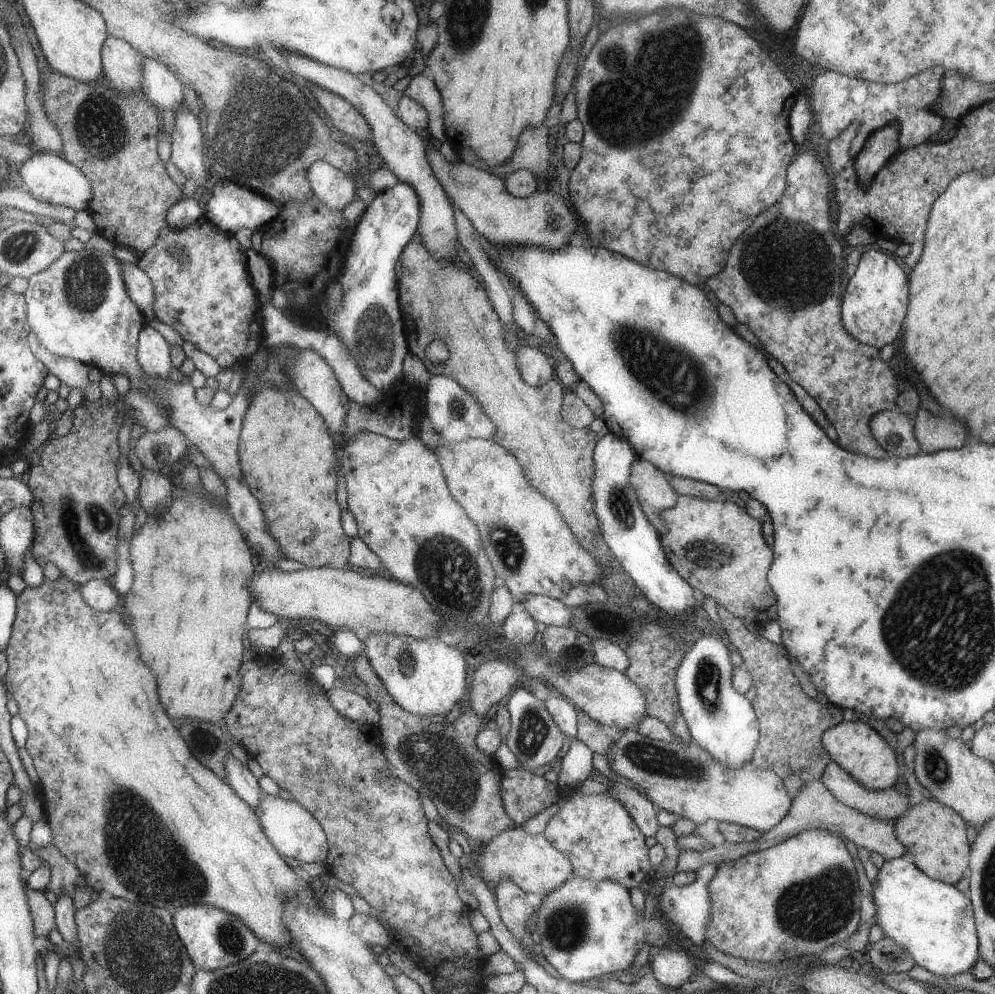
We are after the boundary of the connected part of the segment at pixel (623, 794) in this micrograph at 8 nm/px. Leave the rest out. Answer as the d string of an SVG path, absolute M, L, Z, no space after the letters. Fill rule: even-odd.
M613 783L605 792L626 807L645 836L655 836L659 827L655 818L657 808L645 795L621 783Z

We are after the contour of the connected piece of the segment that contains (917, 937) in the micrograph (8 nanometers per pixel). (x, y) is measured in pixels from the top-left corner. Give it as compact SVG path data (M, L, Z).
M907 855L885 860L877 871L871 896L875 908L874 924L880 927L885 937L902 946L917 966L936 976L951 976L969 970L979 959L977 927L970 899L954 885L928 877Z

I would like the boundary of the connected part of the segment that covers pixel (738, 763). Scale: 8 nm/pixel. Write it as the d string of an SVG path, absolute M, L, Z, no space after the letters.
M701 636L690 646L676 670L678 705L690 737L726 769L738 769L753 757L759 731L754 707L731 686L727 648L710 636Z

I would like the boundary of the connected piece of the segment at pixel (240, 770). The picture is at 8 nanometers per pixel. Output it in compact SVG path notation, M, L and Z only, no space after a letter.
M229 753L225 763L226 781L256 810L265 792L255 774Z

